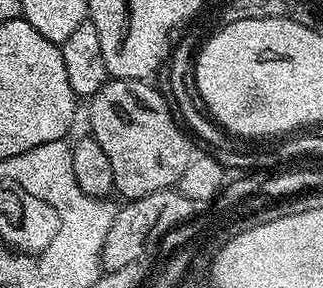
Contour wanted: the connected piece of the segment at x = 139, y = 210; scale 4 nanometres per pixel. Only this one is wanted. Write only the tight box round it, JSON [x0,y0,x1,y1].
[102,188,195,271]

